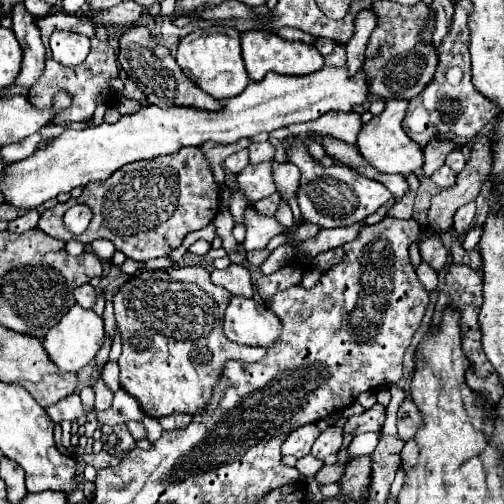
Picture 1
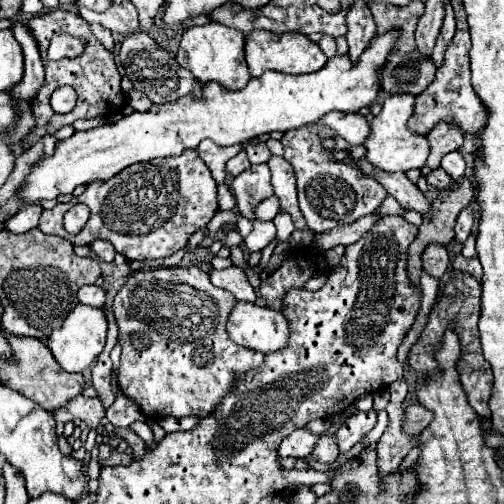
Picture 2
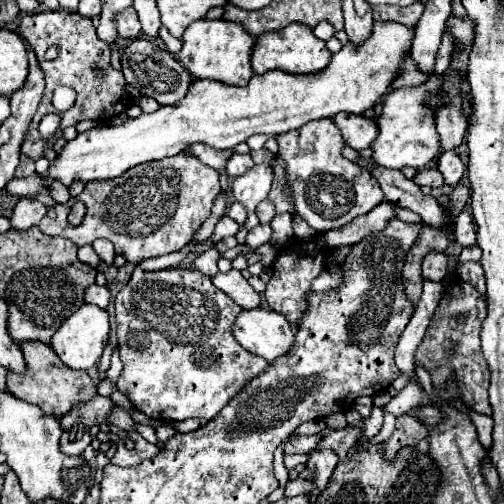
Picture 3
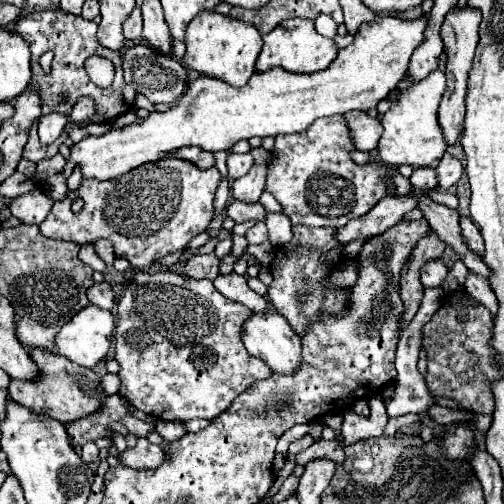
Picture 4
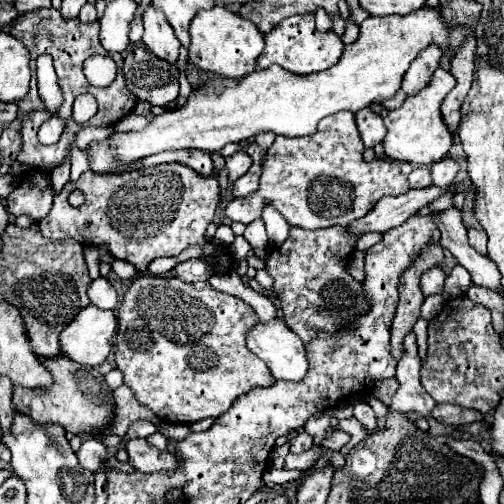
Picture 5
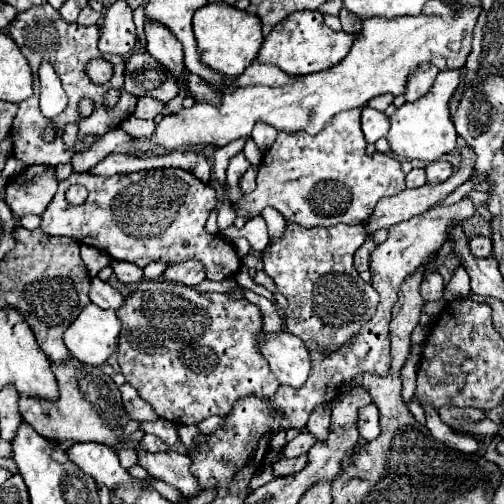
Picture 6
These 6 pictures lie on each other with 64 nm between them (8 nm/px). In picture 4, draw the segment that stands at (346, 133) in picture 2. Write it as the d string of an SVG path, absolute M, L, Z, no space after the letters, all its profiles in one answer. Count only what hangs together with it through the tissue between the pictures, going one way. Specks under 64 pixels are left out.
M348 112L344 114L348 120L348 126L352 130L352 140L358 150L368 152L378 146L378 140L384 132L382 122L366 112Z

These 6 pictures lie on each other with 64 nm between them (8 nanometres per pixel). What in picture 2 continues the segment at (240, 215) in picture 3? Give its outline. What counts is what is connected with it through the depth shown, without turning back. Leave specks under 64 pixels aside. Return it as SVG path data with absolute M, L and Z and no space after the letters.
M232 208L232 210L218 210L216 216L208 222L208 230L210 230L210 238L216 234L216 230L224 224L224 222L236 222L240 218L240 212L238 208Z

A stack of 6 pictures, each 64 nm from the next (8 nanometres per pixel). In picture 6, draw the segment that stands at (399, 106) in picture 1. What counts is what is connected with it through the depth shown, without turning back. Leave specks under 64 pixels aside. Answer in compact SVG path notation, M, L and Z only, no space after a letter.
M458 68L442 70L436 76L432 92L428 92L424 100L406 102L404 106L396 110L396 114L390 118L392 126L386 136L394 154L398 154L400 158L410 158L410 160L416 158L424 162L434 162L456 148L456 130L454 130L454 120L452 120L448 104L458 86L460 86L460 70Z

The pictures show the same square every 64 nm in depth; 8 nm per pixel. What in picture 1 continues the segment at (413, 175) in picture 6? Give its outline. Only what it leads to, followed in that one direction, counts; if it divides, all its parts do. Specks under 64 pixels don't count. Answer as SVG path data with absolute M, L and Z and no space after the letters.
M442 166L440 170L436 170L432 174L432 182L436 186L440 186L440 188L448 188L448 186L452 186L456 182L456 174L448 166Z

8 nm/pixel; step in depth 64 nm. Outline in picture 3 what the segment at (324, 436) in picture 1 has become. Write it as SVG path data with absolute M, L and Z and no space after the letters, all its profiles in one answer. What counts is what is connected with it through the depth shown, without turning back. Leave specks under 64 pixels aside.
M316 450L310 454L310 460L306 462L306 470L312 474L312 484L318 490L324 490L328 486L328 480L338 464L338 458L332 450Z

